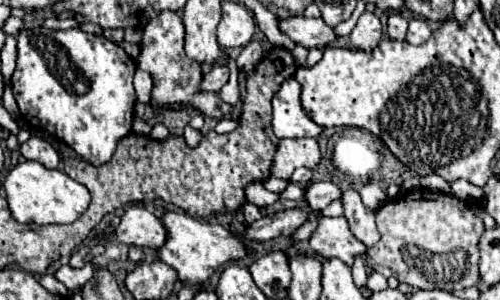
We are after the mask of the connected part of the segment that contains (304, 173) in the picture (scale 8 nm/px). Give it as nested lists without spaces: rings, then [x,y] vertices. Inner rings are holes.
[[[301,167],[301,169],[297,169],[297,171],[291,175],[291,179],[289,179],[289,181],[297,183],[297,185],[301,185],[301,187],[307,187],[307,183],[311,181],[311,175],[313,175],[313,171],[311,171],[311,169]]]

